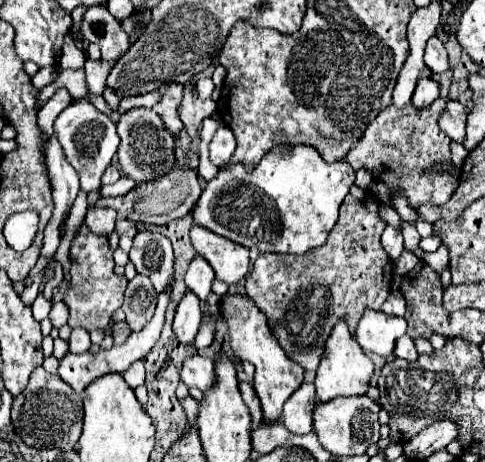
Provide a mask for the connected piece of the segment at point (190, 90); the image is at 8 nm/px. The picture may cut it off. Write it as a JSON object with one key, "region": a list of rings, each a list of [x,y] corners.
{"region":[[[194,83],[184,85],[184,97],[178,107],[178,117],[184,123],[184,129],[188,131],[192,141],[198,141],[198,127],[202,125],[202,119],[210,117],[216,111],[216,103],[212,99],[198,99],[194,97]]]}

